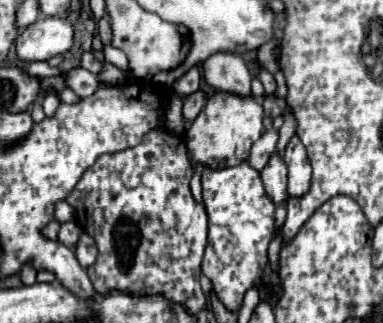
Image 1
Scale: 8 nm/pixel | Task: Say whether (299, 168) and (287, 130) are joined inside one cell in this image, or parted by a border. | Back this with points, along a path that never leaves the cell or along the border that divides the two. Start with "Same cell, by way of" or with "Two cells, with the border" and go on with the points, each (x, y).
Two cells, with the border (280, 155), (283, 155), (283, 152), (285, 151), (285, 148), (287, 147), (289, 140), (291, 140), (291, 138), (293, 138), (293, 136), (296, 135)

